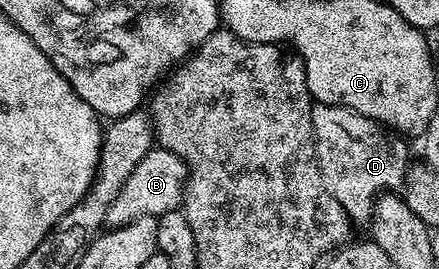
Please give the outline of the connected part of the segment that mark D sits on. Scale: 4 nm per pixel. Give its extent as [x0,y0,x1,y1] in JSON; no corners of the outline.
[311,102,409,225]

